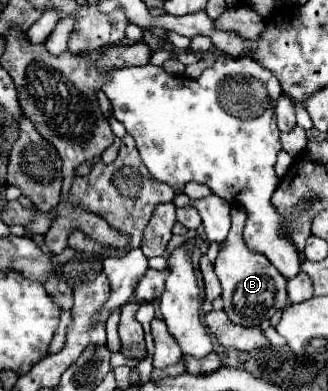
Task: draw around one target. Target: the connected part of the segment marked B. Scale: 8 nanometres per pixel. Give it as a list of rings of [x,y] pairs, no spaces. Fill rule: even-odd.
[[[234,205],[232,207],[232,229],[226,237],[226,243],[220,245],[220,253],[214,263],[214,271],[222,285],[222,299],[224,299],[224,311],[230,317],[232,323],[242,327],[260,325],[264,317],[272,313],[272,309],[278,307],[276,297],[286,297],[286,279],[274,269],[270,259],[266,259],[260,253],[254,253],[246,247],[242,239],[242,229],[246,223],[246,209]]]

